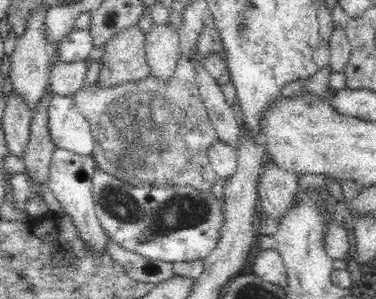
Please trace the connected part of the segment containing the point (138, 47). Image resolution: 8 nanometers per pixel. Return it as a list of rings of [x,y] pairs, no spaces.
[[[133,22],[106,41],[107,55],[103,57],[104,66],[98,73],[103,86],[120,84],[122,81],[135,83],[149,75],[144,39],[145,34],[138,22]]]

